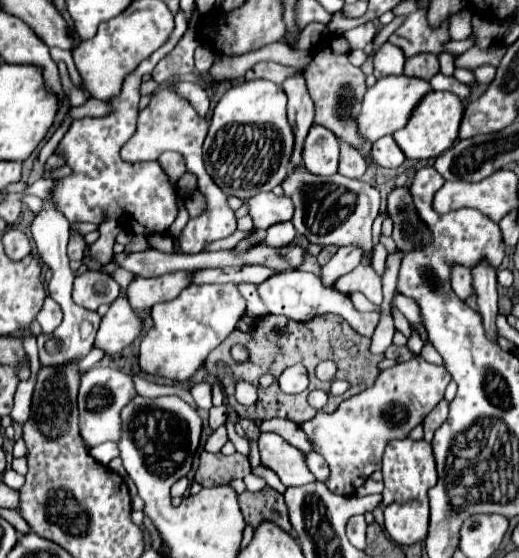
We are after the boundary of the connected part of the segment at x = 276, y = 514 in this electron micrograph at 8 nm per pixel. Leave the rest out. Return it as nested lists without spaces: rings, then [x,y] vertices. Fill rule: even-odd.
[[[265,487],[265,489],[259,491],[259,493],[245,491],[245,493],[239,495],[239,505],[241,505],[241,511],[243,511],[243,515],[245,515],[245,521],[247,521],[247,523],[253,523],[255,527],[257,527],[263,519],[269,519],[269,521],[277,523],[281,529],[291,531],[283,495],[277,493],[275,489]]]

